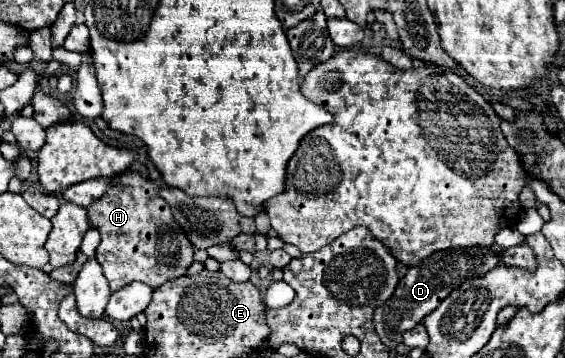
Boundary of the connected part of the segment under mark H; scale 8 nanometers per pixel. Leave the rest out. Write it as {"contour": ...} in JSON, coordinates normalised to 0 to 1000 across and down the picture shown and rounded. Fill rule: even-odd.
{"contour":[[[234,469],[195,497],[191,536],[156,575],[156,615],[181,659],[170,726],[198,816],[237,782],[280,804],[297,782],[326,771],[343,732],[343,687],[312,626],[297,564],[283,547],[283,520]]]}

